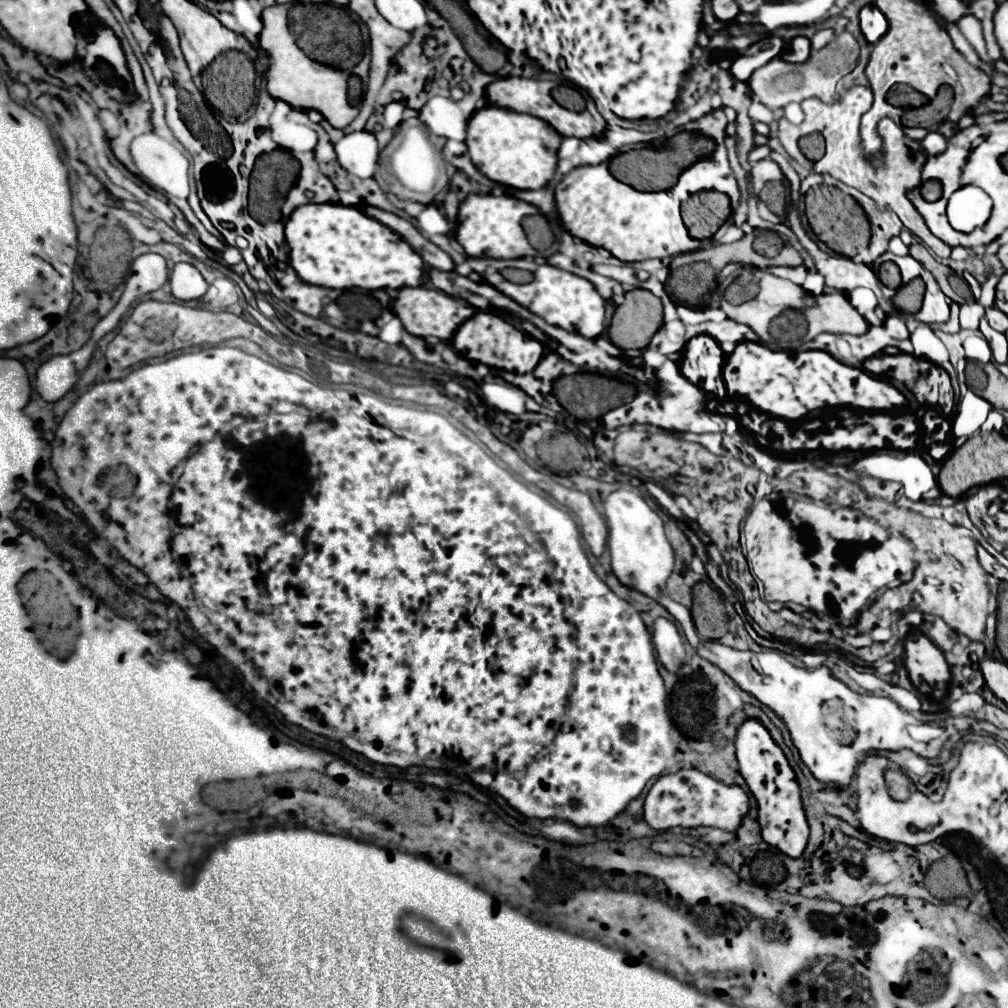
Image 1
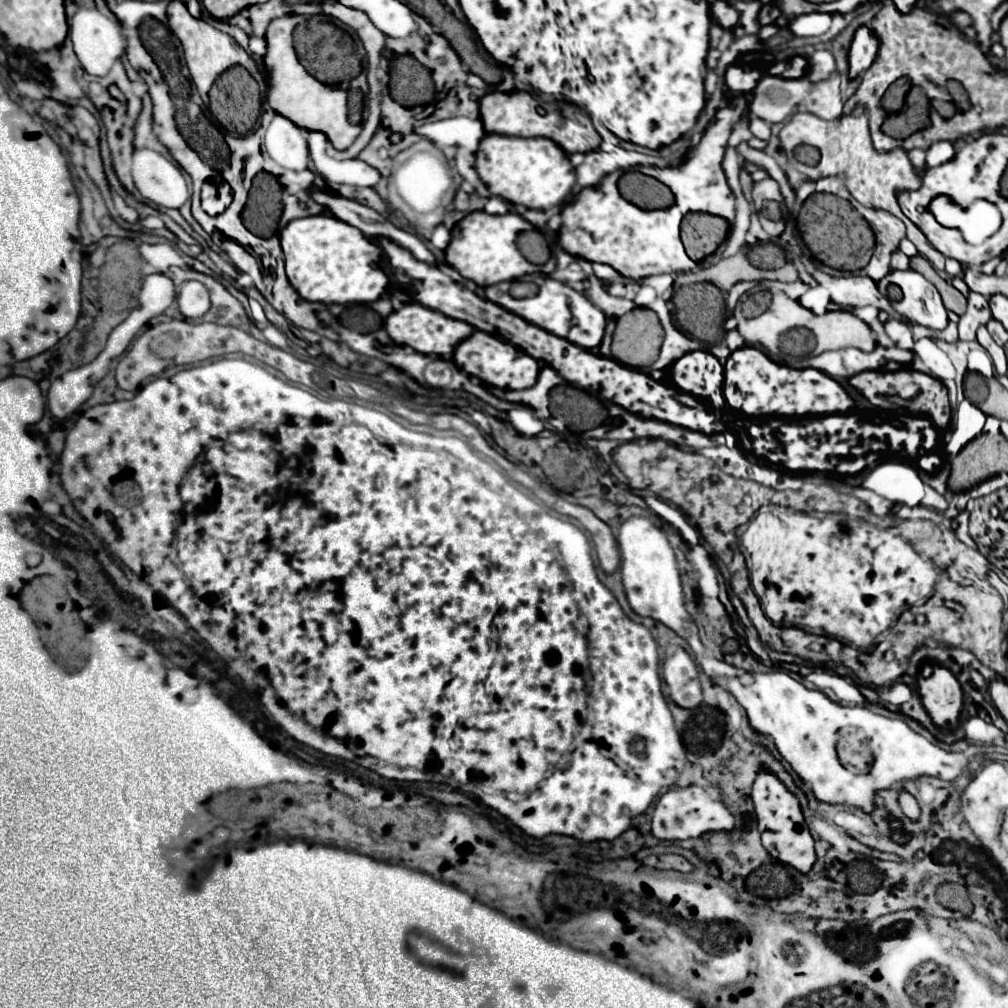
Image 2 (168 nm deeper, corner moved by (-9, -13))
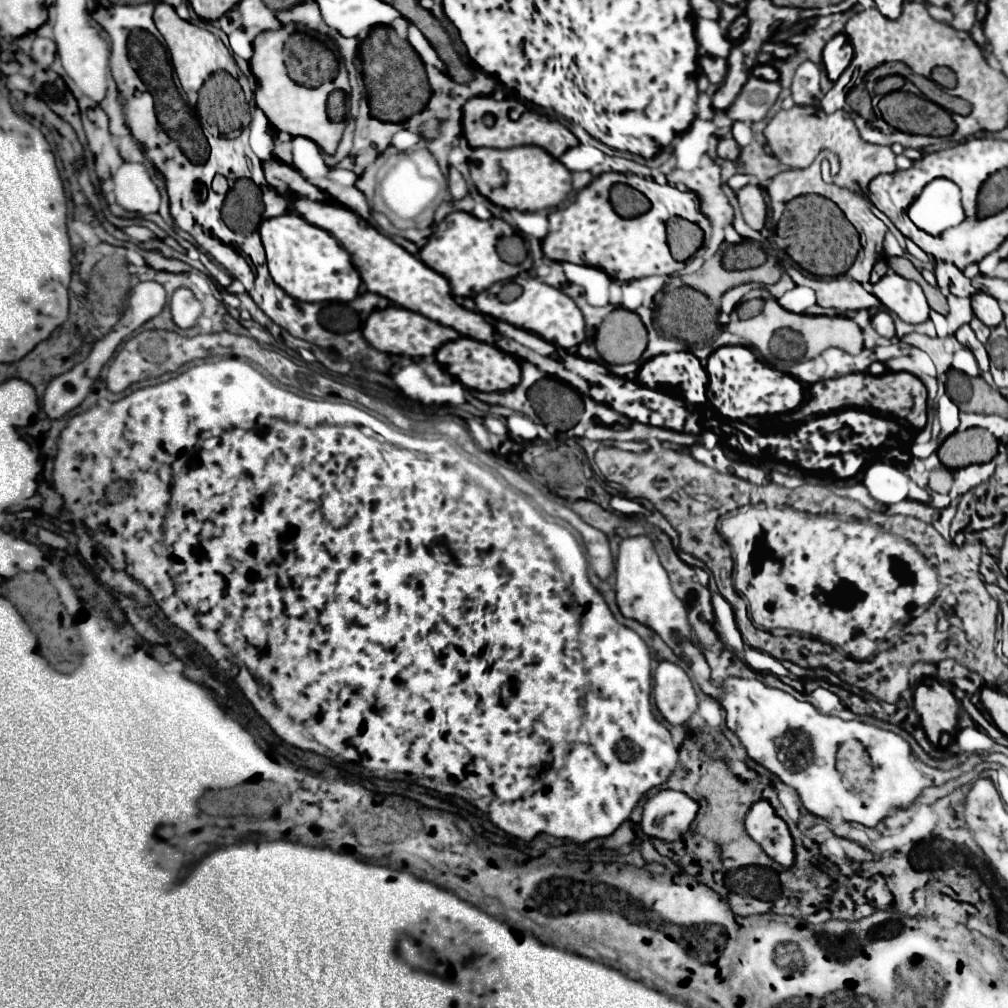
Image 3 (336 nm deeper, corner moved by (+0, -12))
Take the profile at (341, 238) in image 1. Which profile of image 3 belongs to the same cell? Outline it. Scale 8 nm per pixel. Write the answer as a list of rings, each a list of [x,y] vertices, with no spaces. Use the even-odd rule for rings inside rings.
[[[294,212],[264,220],[258,232],[266,248],[270,276],[294,300],[350,302],[358,296],[362,278],[354,264],[350,262],[350,254],[342,248],[342,244],[338,244],[338,240],[334,240],[334,236],[330,236],[330,232],[302,220],[302,216]]]

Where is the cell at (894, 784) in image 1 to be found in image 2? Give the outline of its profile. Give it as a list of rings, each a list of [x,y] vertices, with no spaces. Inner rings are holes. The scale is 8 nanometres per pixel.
[[[901,791],[899,805],[901,805],[901,811],[905,813],[907,819],[911,819],[911,821],[917,821],[917,819],[919,819],[919,815],[921,815],[919,805],[917,805],[917,801],[915,801],[907,791]]]

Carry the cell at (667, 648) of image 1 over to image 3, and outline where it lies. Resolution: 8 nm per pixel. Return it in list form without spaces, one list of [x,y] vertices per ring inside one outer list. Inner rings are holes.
[[[662,660],[654,672],[654,700],[672,726],[688,722],[698,706],[688,674],[668,660]]]

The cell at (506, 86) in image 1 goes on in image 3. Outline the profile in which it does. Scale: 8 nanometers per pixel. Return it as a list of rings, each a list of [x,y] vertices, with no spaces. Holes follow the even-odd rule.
[[[474,96],[464,104],[464,136],[472,148],[478,146],[490,146],[490,148],[512,148],[512,146],[522,146],[522,144],[536,144],[550,152],[554,158],[560,158],[566,150],[578,146],[578,138],[558,120],[550,120],[538,112],[522,112],[522,102],[516,98],[506,98],[506,100],[494,100],[492,96]],[[486,114],[494,116],[492,126],[484,126],[482,118]]]

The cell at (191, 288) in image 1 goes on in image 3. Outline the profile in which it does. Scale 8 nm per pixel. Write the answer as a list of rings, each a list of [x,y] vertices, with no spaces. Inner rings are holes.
[[[178,288],[170,298],[172,318],[180,328],[190,328],[196,324],[198,316],[202,314],[202,306],[196,300],[194,292],[188,288]]]

